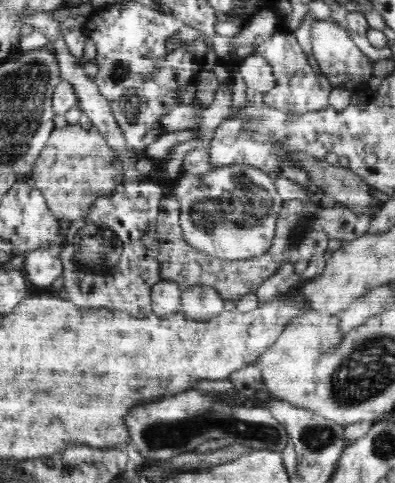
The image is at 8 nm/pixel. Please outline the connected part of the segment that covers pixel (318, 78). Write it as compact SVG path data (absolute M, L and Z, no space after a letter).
M280 30L272 36L265 37L261 44L254 45L254 52L262 55L272 66L273 77L276 85L272 91L260 94L259 99L265 103L265 107L276 108L285 115L310 115L318 111L330 108L329 96L333 87L321 72L311 66L306 59L306 53L302 50L293 32L280 33Z

